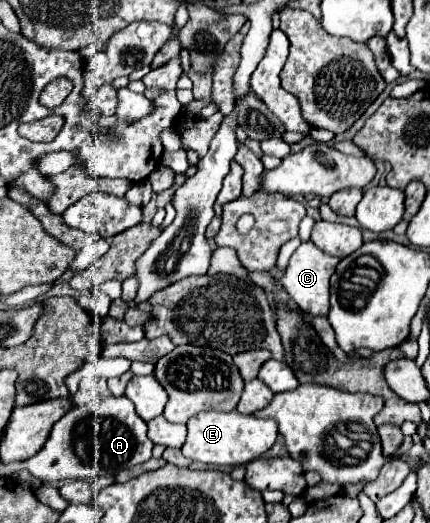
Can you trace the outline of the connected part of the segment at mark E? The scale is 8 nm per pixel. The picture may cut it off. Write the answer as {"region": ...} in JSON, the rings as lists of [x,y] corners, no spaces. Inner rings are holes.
{"region":[[[201,411],[189,419],[187,429],[187,441],[181,449],[183,455],[207,465],[247,465],[271,449],[277,439],[277,423],[273,419],[257,419],[239,411]]]}

